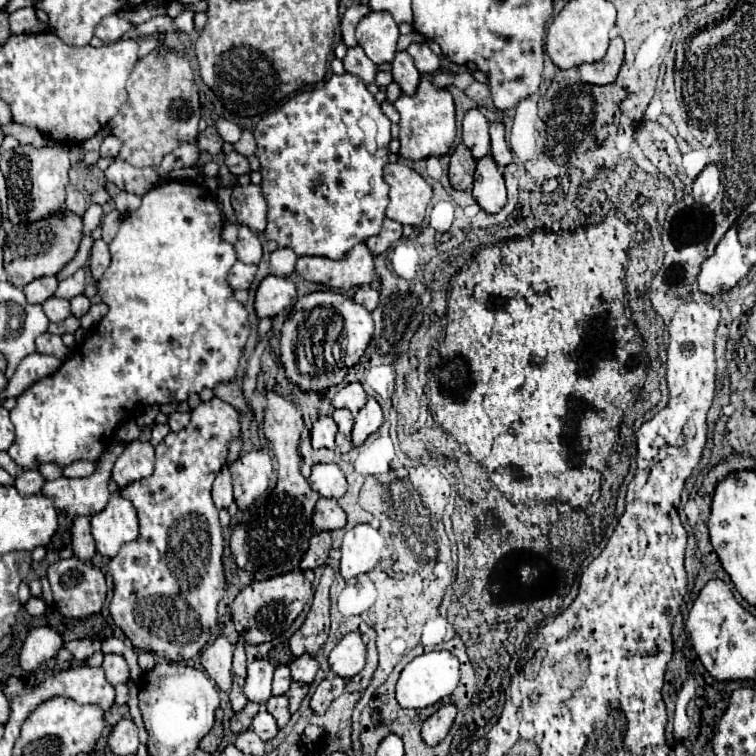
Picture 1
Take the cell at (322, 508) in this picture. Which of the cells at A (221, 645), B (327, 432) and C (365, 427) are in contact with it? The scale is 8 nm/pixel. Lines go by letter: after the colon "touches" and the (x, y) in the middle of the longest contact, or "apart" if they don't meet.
A: apart
B: apart
C: apart

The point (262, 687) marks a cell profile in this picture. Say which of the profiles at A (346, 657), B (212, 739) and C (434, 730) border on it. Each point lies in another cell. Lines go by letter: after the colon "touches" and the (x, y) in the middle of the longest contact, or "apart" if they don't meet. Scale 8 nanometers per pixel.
A: apart
B: apart
C: apart

